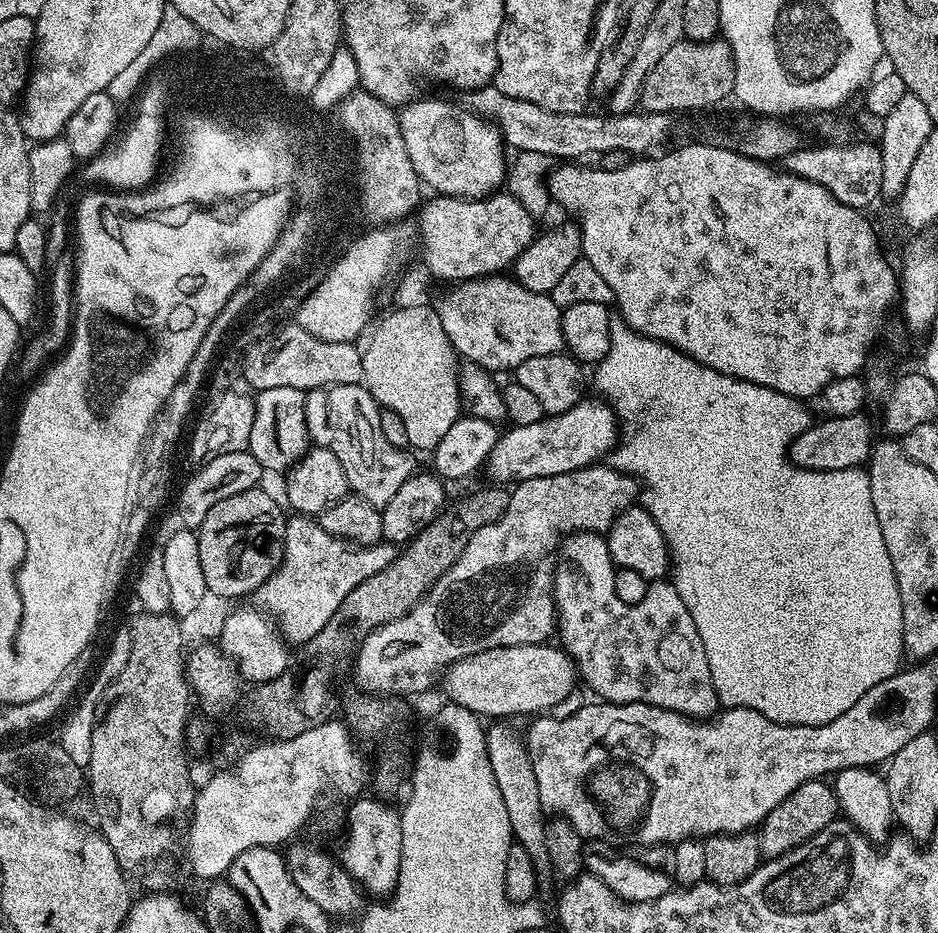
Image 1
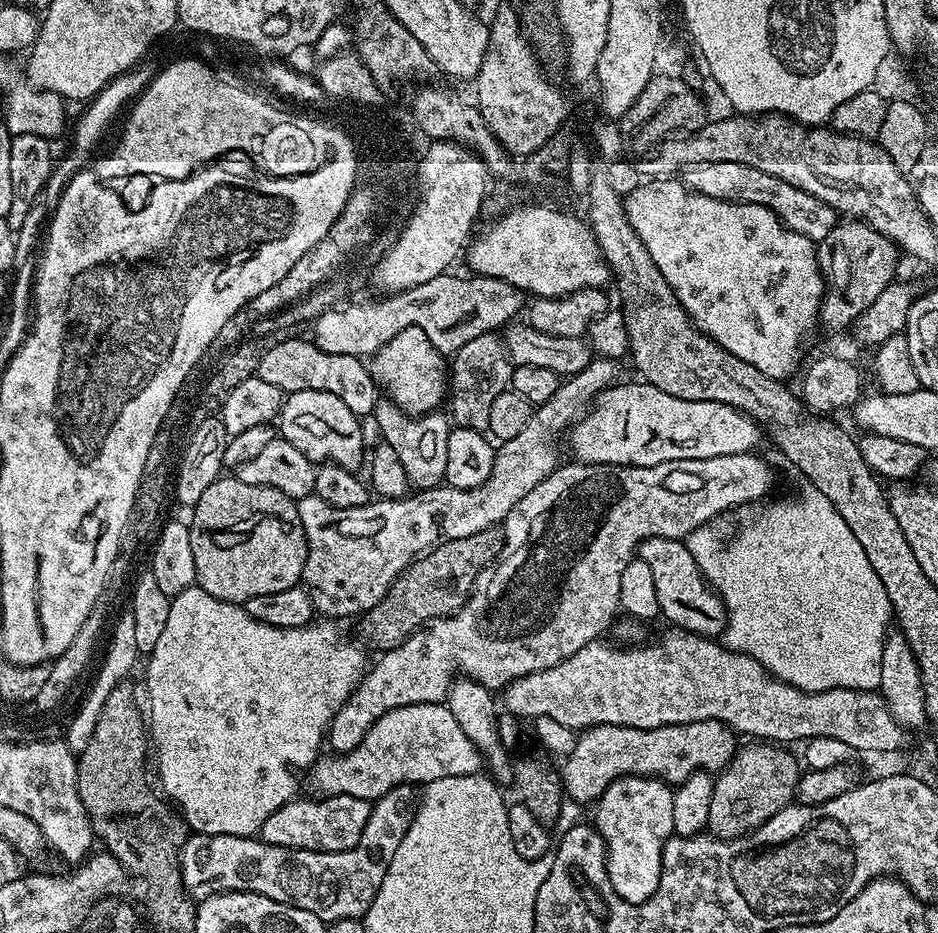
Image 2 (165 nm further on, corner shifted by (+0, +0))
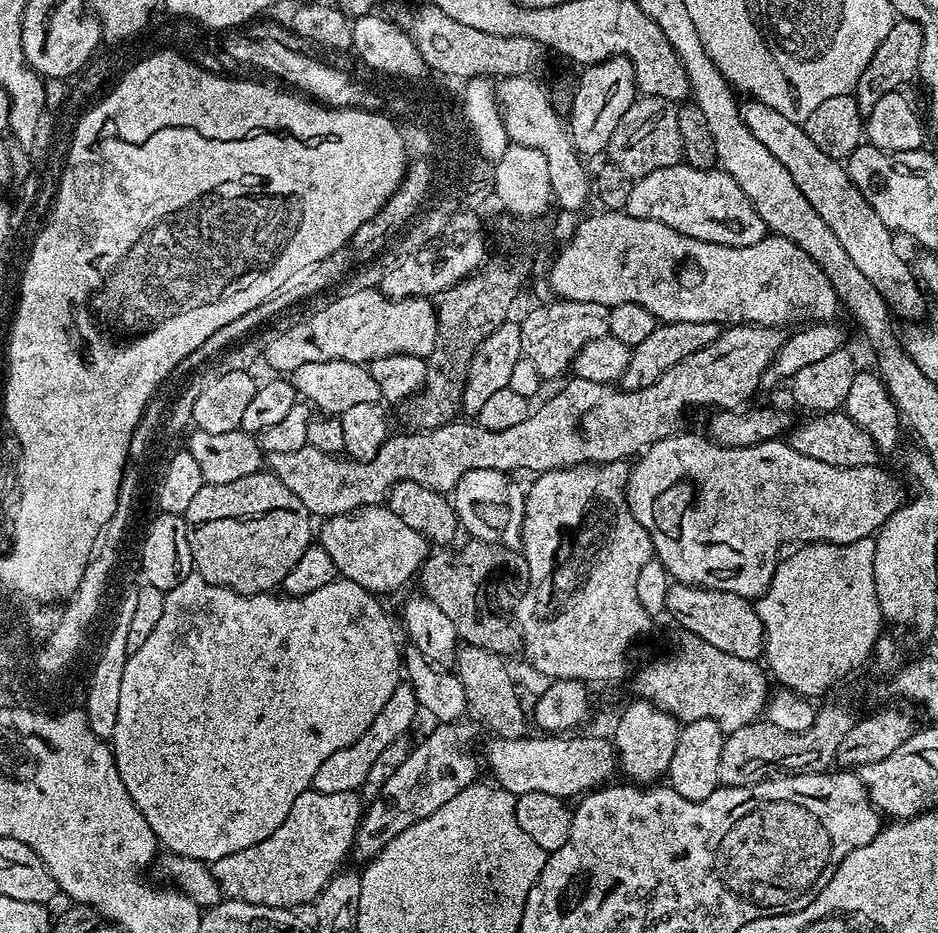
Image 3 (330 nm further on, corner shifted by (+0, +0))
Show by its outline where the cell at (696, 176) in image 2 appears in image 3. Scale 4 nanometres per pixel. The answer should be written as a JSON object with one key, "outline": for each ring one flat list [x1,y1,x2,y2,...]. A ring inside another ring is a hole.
{"outline":[[681,162,641,176,632,185,624,211,634,218,662,222,695,240,735,248,754,246,770,232,738,182,716,166,691,168]]}

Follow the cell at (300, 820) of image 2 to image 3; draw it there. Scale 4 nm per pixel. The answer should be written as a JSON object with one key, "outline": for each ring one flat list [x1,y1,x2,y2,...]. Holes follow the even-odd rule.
{"outline":[[309,790,298,794,294,806,290,806,290,814,286,814,282,826,270,838,211,861,221,893,229,900,275,908,296,910,299,904,311,905,343,865,340,863,344,855,352,852,361,815,362,800,356,792,322,794]]}

